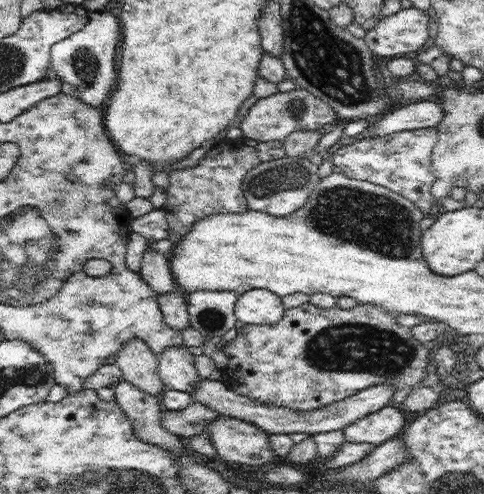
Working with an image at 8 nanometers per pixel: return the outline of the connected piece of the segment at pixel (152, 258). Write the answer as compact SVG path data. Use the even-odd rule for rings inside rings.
M151 247L144 251L139 274L158 295L176 288L174 276L170 272L168 255L161 254Z

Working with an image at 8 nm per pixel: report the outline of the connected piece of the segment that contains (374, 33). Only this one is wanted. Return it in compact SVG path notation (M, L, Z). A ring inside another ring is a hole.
M403 8L396 14L381 18L366 31L365 43L380 56L414 56L430 44L433 19L419 8Z

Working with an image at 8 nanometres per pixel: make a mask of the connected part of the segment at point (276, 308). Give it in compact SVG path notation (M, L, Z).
M253 289L239 295L235 315L246 325L276 324L283 319L285 310L278 295L266 289Z

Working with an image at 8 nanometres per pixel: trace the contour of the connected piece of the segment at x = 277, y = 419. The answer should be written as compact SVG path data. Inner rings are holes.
M202 379L198 384L195 384L193 400L200 404L208 405L214 412L218 412L221 417L228 416L230 418L244 420L245 422L254 424L272 434L292 434L293 432L307 432L313 435L319 432L330 432L331 430L340 430L354 424L356 420L364 418L381 408L384 408L392 399L394 394L393 388L388 383L375 384L368 388L363 388L352 396L347 396L342 400L337 400L332 404L321 406L316 410L292 410L282 406L274 406L252 400L247 396L237 394L228 389L222 381Z

